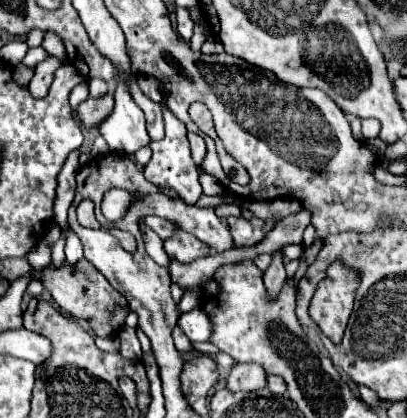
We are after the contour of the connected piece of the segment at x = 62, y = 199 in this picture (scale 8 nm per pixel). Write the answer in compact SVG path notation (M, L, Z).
M72 151L70 153L70 159L66 161L66 167L62 169L62 175L60 175L60 183L58 183L58 191L56 191L56 203L54 203L54 209L56 209L56 221L58 225L62 227L62 231L68 227L68 207L74 199L74 187L76 187L76 171L78 171L78 151Z

